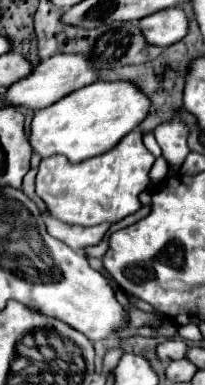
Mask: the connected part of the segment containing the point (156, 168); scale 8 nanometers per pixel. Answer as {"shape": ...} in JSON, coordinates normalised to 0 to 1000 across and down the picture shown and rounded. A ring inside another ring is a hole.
{"shape":[[[776,405],[766,416],[756,416],[756,426],[746,426],[746,436],[737,436],[737,468],[746,468],[746,478],[766,478],[776,468],[795,468],[805,462],[805,452],[815,452],[815,421],[795,421],[795,405]]]}

